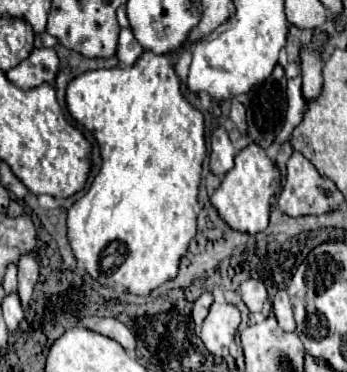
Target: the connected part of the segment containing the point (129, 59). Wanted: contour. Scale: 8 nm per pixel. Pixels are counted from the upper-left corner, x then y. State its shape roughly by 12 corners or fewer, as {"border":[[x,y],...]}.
{"border":[[130,29],[120,31],[116,57],[126,67],[140,59],[144,49]]}

